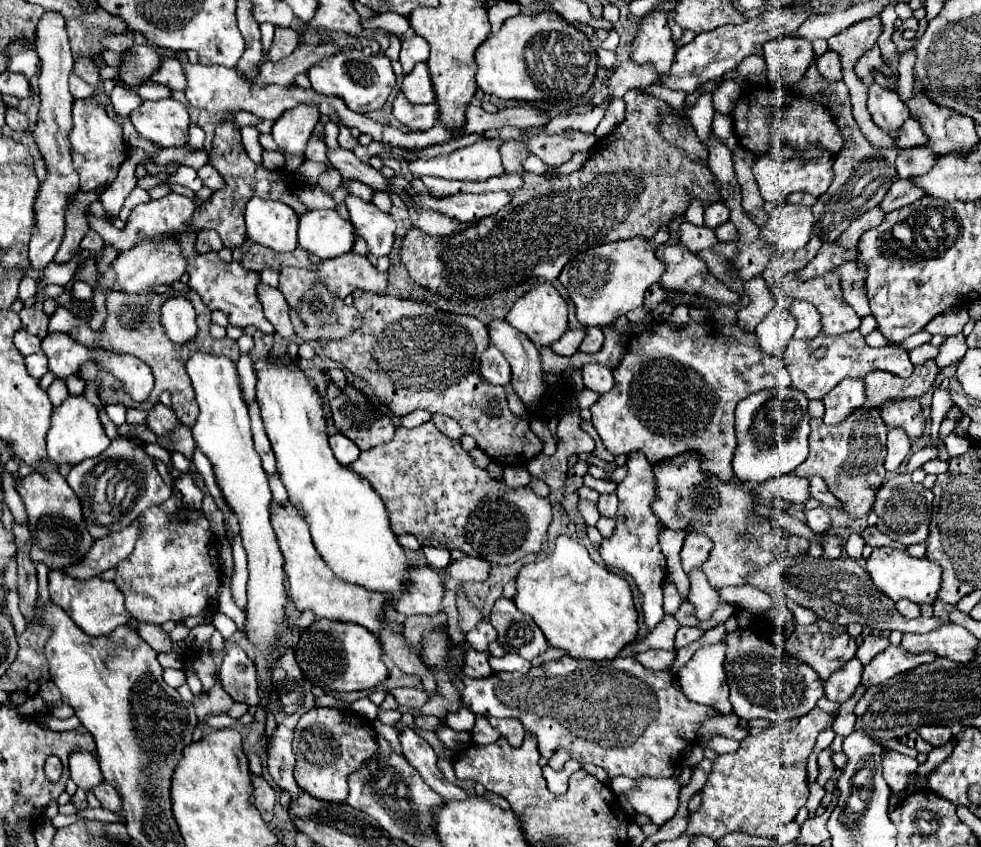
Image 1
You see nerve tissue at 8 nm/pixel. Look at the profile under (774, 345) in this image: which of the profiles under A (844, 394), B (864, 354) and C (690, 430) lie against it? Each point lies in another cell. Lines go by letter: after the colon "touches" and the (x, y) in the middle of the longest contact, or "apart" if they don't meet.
A: apart
B: touches (786, 347)
C: touches (762, 351)

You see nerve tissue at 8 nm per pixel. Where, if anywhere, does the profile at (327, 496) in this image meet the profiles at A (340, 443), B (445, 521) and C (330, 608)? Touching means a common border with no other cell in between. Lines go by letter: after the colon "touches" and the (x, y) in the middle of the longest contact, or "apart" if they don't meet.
A: touches (335, 456)
B: touches (379, 497)
C: touches (326, 563)

